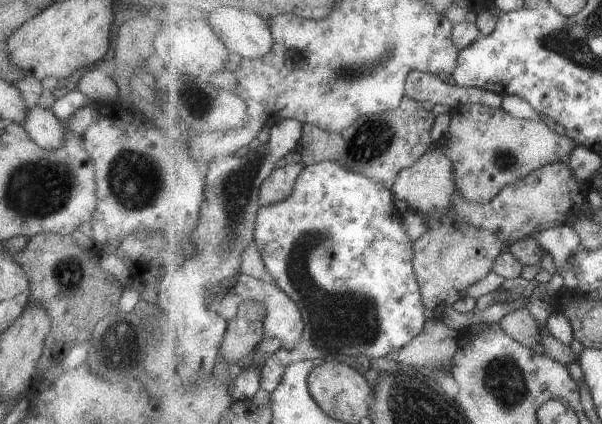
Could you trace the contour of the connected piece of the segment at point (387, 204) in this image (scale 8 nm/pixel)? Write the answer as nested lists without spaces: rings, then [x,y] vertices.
[[[322,161],[305,166],[302,174],[298,176],[294,192],[284,202],[260,208],[255,236],[257,250],[262,256],[267,277],[299,304],[305,322],[305,333],[299,344],[296,344],[294,348],[282,347],[266,362],[266,366],[264,366],[264,370],[261,372],[260,384],[262,389],[267,390],[270,394],[273,393],[280,386],[286,368],[295,362],[300,362],[304,359],[330,359],[341,354],[350,356],[360,356],[362,354],[369,360],[371,358],[380,358],[380,356],[386,356],[386,354],[390,354],[394,350],[401,350],[403,346],[412,342],[424,330],[427,318],[426,310],[424,310],[423,294],[420,284],[418,284],[417,272],[413,261],[414,243],[410,240],[410,236],[408,236],[408,231],[404,226],[403,213],[398,210],[394,199],[392,189],[386,188],[386,185],[382,184],[382,182],[374,182],[374,180],[370,180],[370,178],[363,174],[342,168],[337,162]]]

